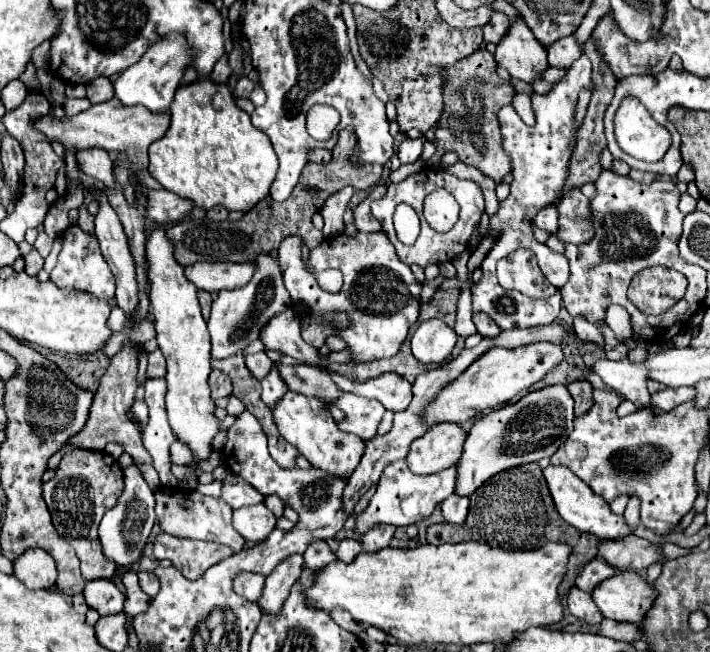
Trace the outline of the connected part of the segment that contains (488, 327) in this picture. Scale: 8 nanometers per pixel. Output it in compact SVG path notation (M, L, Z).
M474 314L474 324L478 328L478 334L486 338L496 338L500 334L500 328L492 322L492 318L488 318L488 314Z

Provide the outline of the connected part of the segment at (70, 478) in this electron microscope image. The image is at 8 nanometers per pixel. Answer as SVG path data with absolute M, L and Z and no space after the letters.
M104 450L68 452L62 456L56 468L56 476L48 480L42 490L56 532L76 550L76 556L80 558L82 576L86 580L110 580L116 572L116 566L102 554L98 524L104 512L118 502L118 496L124 490L122 468L118 466L118 462Z

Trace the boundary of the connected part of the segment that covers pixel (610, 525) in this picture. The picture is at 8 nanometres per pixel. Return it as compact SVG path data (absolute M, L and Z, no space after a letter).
M548 466L544 470L544 478L548 482L548 488L554 498L558 514L574 528L578 528L582 532L590 532L590 534L598 536L600 540L620 540L620 538L626 538L628 534L632 534L628 522L624 522L624 516L616 516L610 510L608 502L604 502L604 498L594 494L592 488L586 482L582 482L576 474L572 474L572 470L568 470L566 466Z

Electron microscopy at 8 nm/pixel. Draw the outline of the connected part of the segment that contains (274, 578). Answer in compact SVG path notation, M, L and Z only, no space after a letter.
M292 554L284 562L280 562L280 566L276 566L272 574L266 576L266 586L258 600L258 606L262 610L266 610L268 614L276 614L282 608L284 600L290 594L292 584L298 580L302 572L302 564L304 558L300 554Z

